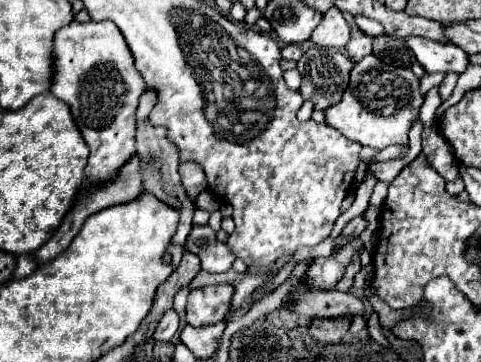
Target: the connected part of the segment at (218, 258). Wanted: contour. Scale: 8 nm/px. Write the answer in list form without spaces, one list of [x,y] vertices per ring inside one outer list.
[[[194,225],[188,239],[186,249],[200,257],[200,265],[208,273],[224,273],[232,267],[234,255],[228,251],[226,243],[220,243],[216,239],[216,231],[212,231],[208,225]]]

